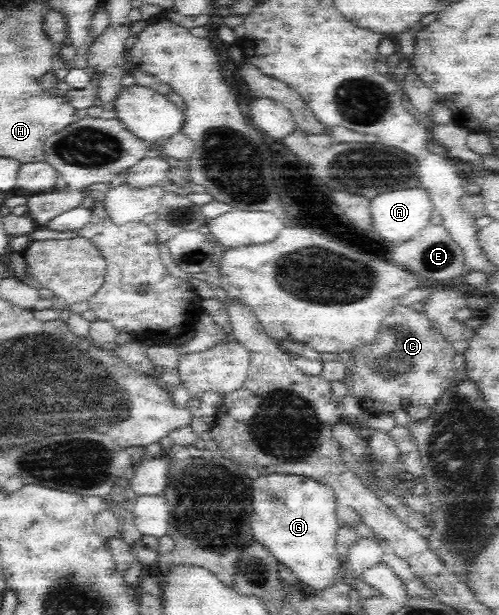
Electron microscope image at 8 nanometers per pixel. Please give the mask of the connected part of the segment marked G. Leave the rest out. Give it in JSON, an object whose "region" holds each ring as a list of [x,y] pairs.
{"region":[[[270,474],[255,479],[252,488],[251,530],[254,540],[269,550],[281,564],[285,564],[299,582],[319,590],[329,586],[339,570],[335,540],[336,532],[341,527],[332,486],[302,475]]]}

